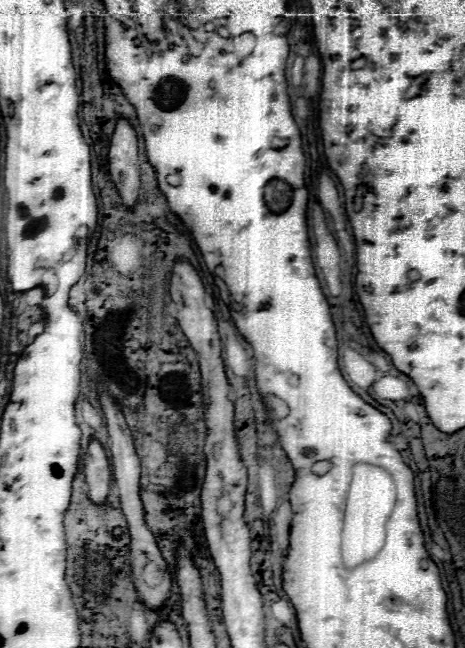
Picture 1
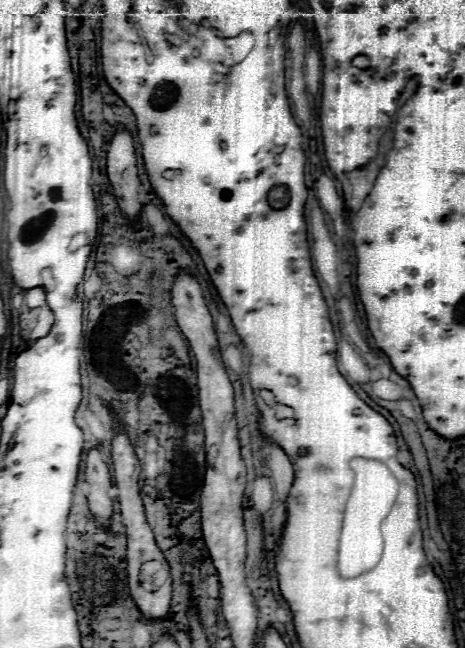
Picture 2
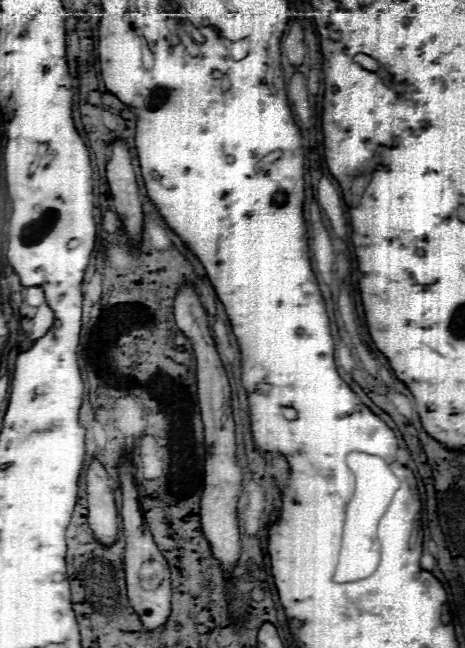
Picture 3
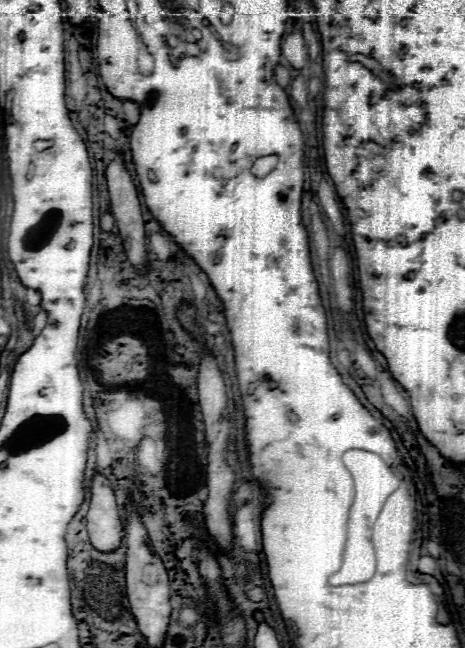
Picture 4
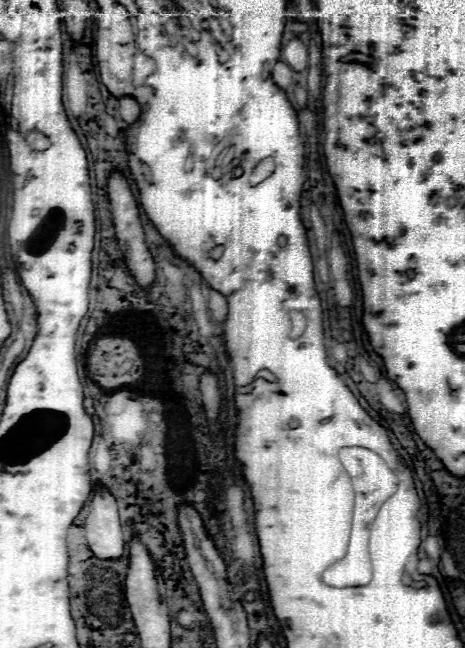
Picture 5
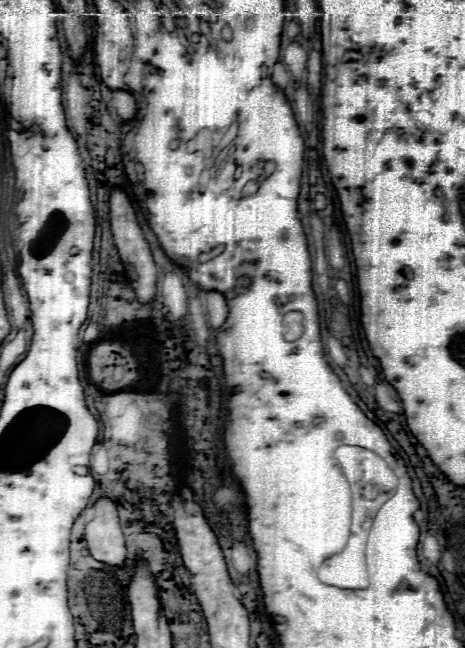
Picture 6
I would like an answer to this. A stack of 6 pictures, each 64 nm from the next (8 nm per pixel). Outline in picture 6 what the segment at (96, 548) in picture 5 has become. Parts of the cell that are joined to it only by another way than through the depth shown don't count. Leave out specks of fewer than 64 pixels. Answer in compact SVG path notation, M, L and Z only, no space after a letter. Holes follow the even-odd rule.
M100 498L94 504L94 510L94 520L86 524L86 540L90 554L98 562L104 562L108 566L124 566L128 552L114 502L108 498Z

